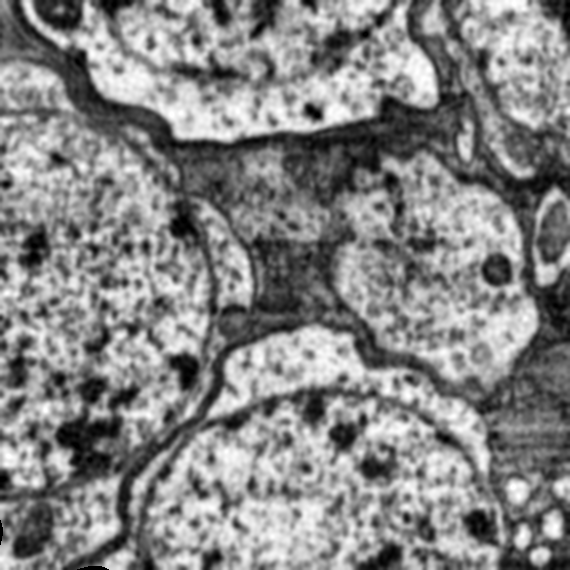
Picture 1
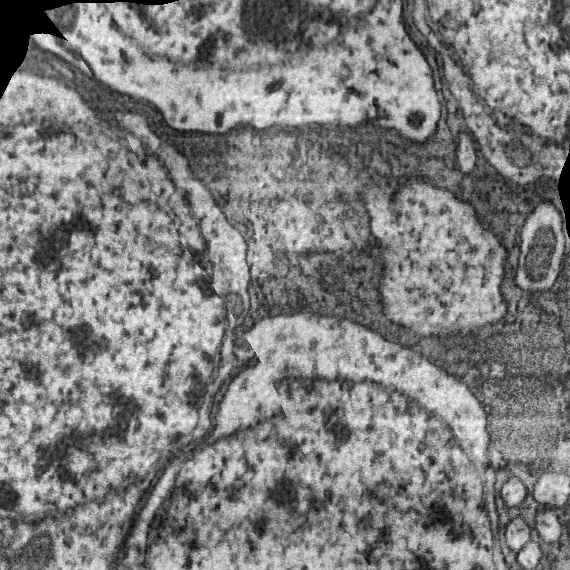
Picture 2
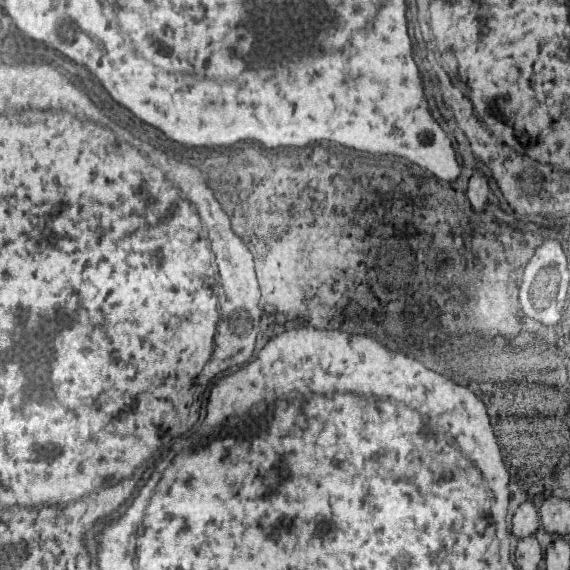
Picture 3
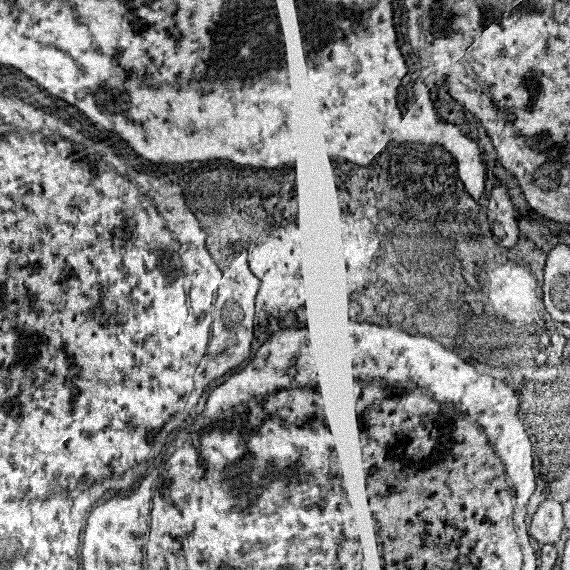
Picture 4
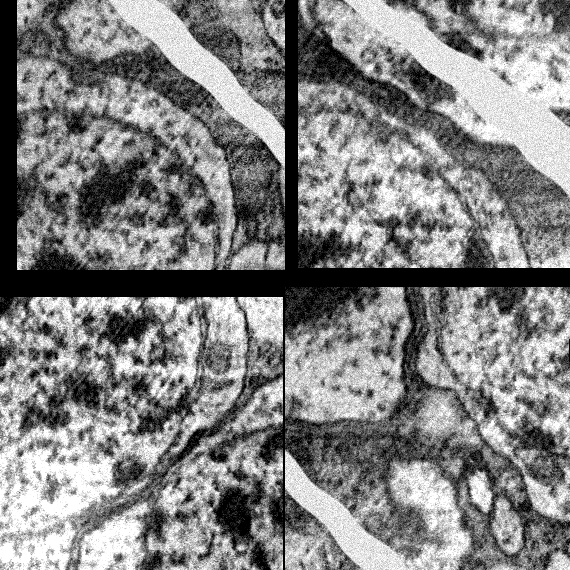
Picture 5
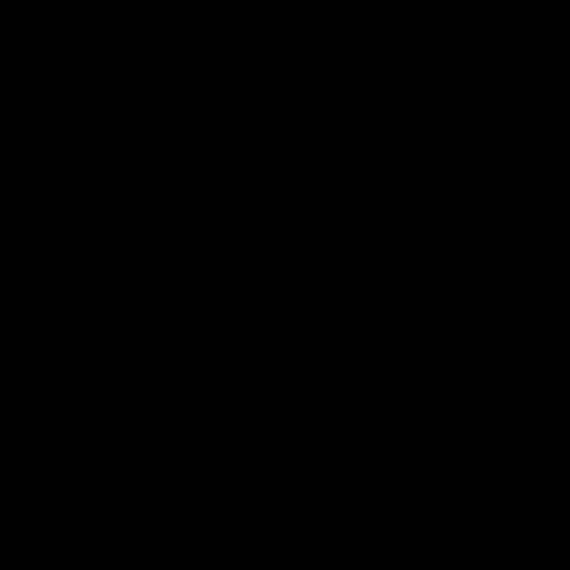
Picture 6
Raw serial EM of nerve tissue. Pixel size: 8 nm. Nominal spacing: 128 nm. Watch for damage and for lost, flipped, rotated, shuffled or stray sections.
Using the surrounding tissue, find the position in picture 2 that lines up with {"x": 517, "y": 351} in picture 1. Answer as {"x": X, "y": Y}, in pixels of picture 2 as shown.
{"x": 509, "y": 337}

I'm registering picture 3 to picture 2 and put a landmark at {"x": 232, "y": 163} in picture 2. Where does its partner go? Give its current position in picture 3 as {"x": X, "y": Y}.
{"x": 240, "y": 177}

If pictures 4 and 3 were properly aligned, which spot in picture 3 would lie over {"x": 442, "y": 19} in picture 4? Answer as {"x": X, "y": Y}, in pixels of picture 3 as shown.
{"x": 441, "y": 9}

